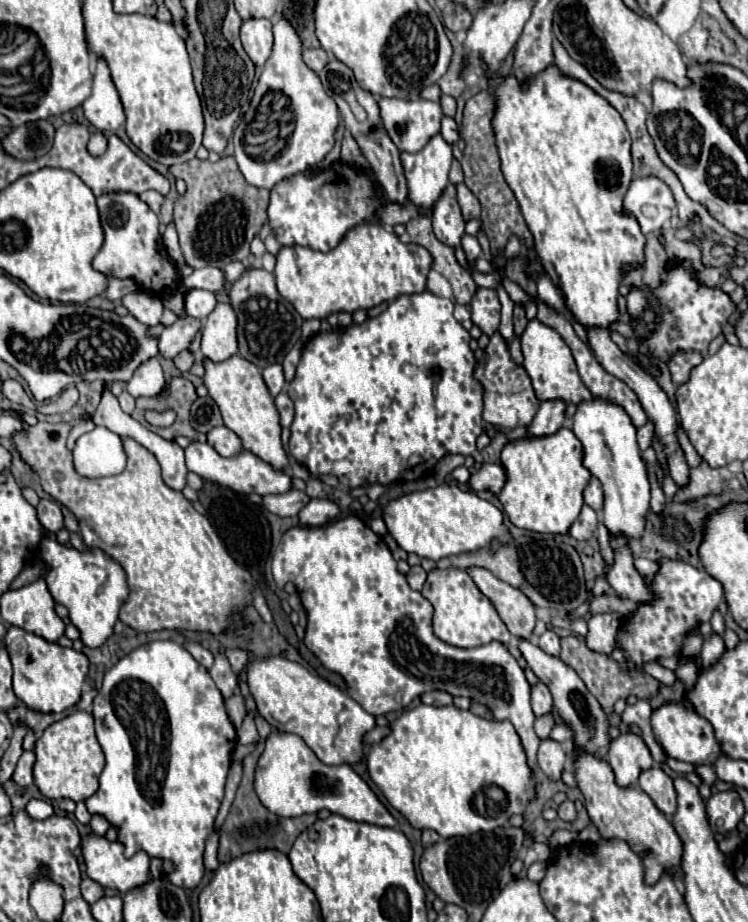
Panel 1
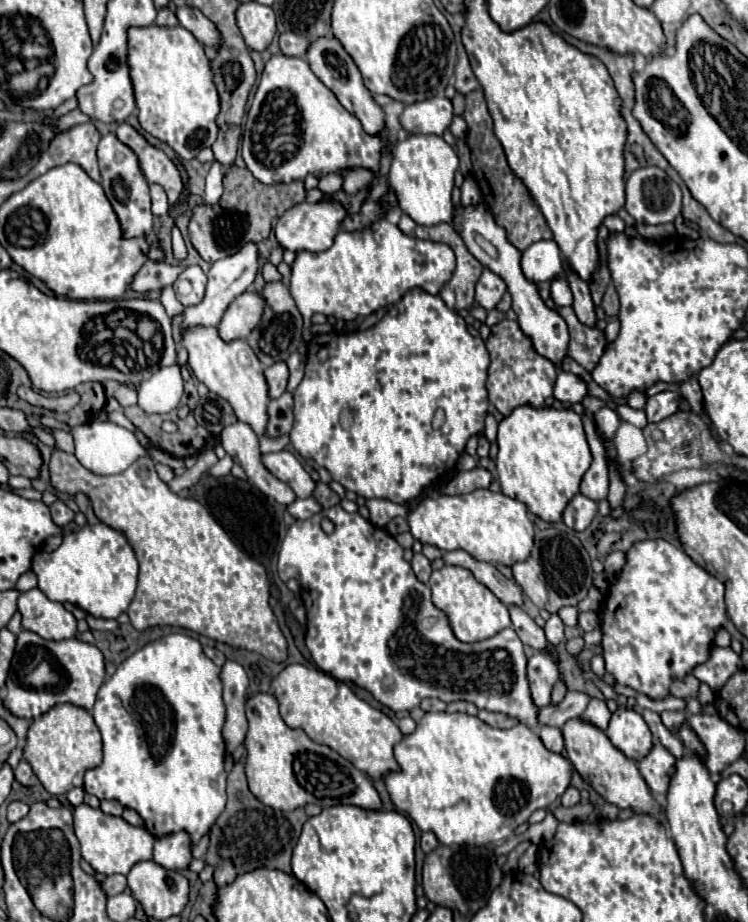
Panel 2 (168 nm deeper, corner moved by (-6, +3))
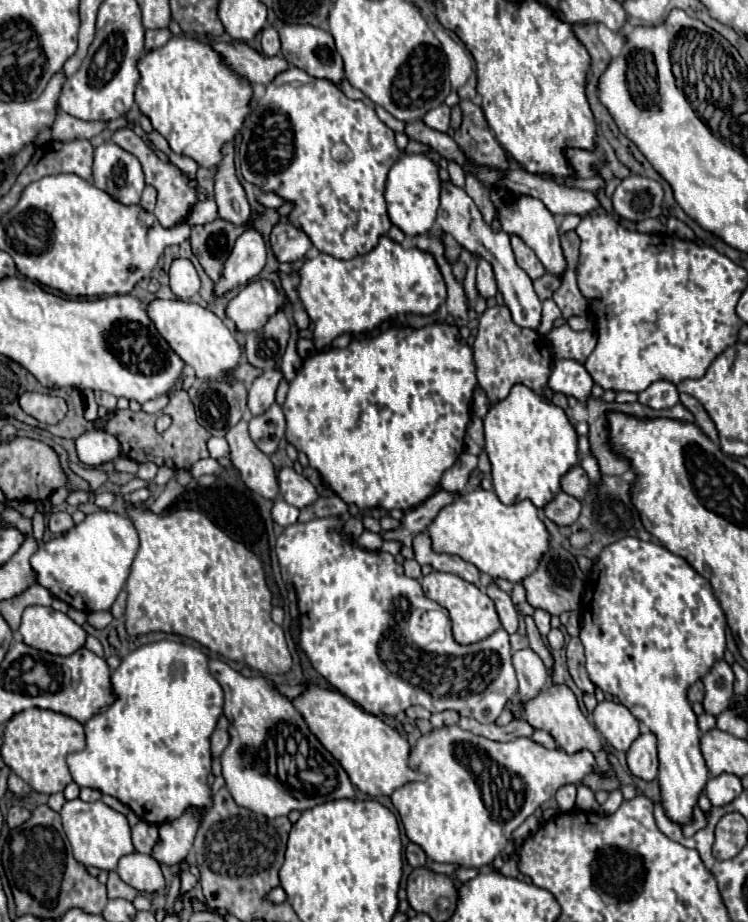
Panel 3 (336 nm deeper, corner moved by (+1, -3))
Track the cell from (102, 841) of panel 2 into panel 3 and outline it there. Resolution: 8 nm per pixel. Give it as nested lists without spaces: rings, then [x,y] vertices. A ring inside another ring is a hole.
[[[82,799],[66,801],[60,811],[60,817],[62,817],[62,827],[72,845],[76,861],[80,861],[86,867],[94,865],[98,869],[112,871],[116,869],[118,859],[122,855],[128,855],[134,851],[132,839],[130,839],[130,825],[126,817],[114,811],[112,807],[104,805],[102,801],[94,801],[94,803],[86,803]]]

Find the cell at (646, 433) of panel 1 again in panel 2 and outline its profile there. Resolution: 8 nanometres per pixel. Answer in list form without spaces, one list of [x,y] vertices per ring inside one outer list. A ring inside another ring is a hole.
[[[663,391],[647,399],[645,413],[649,423],[659,423],[677,411],[679,411],[679,395],[673,391]]]

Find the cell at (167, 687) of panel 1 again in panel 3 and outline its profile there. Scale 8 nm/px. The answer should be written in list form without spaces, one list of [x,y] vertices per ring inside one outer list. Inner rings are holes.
[[[148,643],[122,659],[122,665],[112,673],[112,687],[120,699],[84,725],[86,747],[68,755],[72,779],[80,787],[94,787],[120,799],[140,819],[154,825],[176,819],[190,805],[212,807],[210,787],[206,783],[212,769],[210,735],[222,715],[224,693],[208,671],[208,657],[200,649],[184,643]],[[116,719],[118,723],[114,723]],[[112,723],[118,729],[106,729]]]

